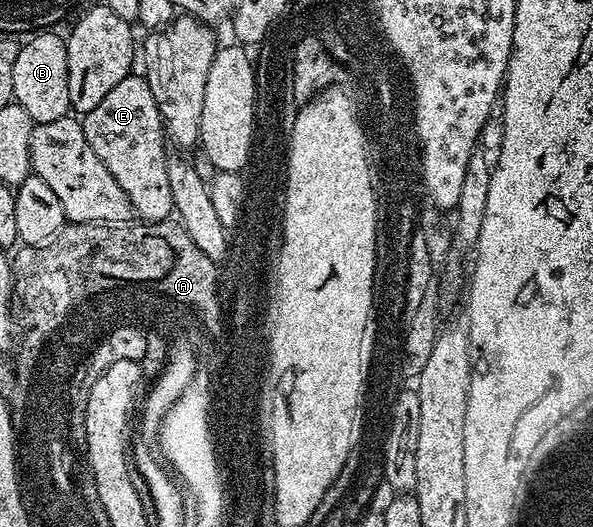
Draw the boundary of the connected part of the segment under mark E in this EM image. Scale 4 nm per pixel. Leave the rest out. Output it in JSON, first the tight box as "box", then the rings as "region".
{"box":[83,75,175,223],"region":[[[132,75],[121,79],[93,111],[83,118],[85,139],[97,153],[97,158],[125,191],[134,212],[147,223],[164,222],[172,216],[175,204],[173,191],[169,188],[168,140],[165,138],[163,116],[153,91],[149,91],[146,76]]]}

